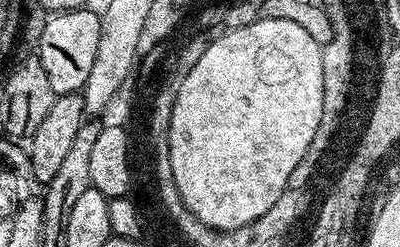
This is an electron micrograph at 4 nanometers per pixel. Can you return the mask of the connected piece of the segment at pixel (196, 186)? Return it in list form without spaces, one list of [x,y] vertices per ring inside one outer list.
[[[260,19],[235,29],[229,29],[222,37],[209,42],[207,51],[197,60],[189,71],[184,83],[176,95],[176,103],[172,107],[170,120],[170,145],[172,169],[176,187],[179,188],[181,202],[210,228],[225,231],[242,231],[256,222],[278,199],[290,184],[292,171],[296,171],[296,163],[304,159],[313,135],[322,118],[324,107],[324,66],[321,58],[322,46],[300,24],[288,19]]]

